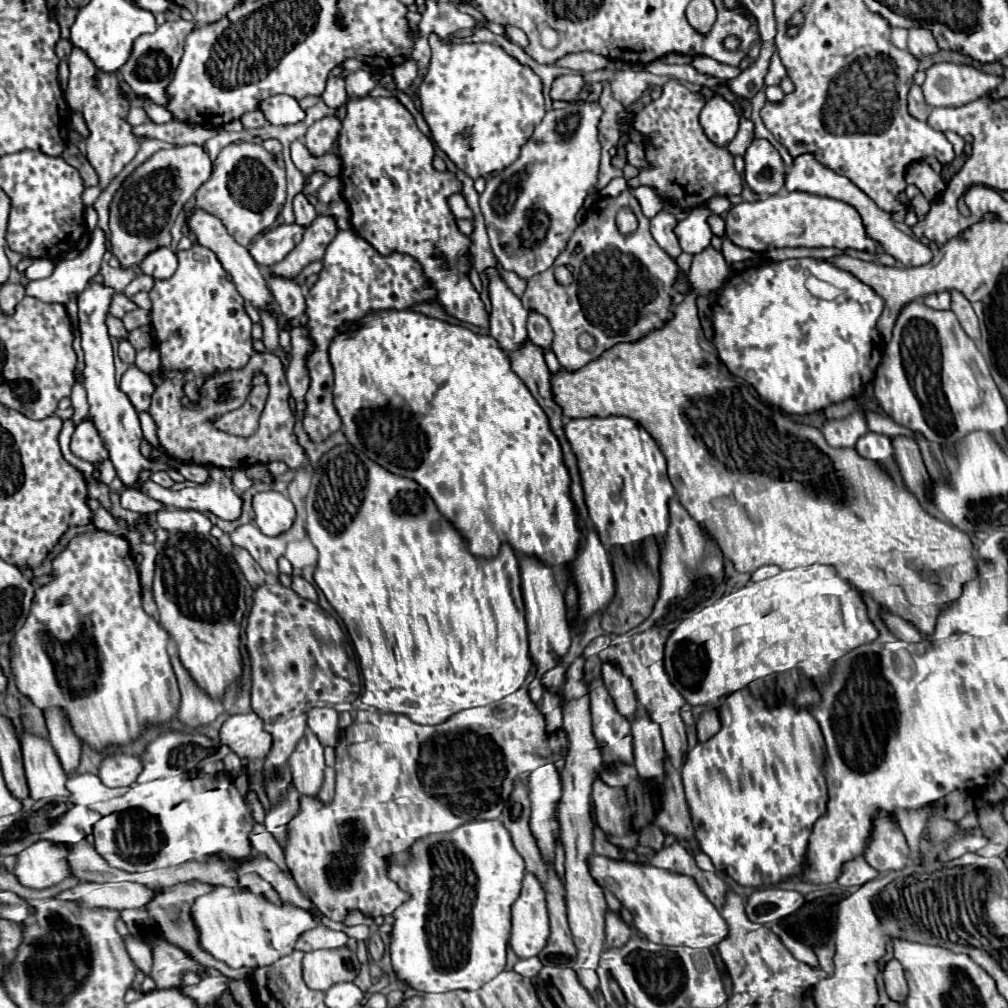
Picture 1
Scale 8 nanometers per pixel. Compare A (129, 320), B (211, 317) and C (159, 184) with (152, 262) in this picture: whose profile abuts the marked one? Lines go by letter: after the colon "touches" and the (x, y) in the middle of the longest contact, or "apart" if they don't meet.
A: apart
B: touches (173, 272)
C: touches (151, 252)

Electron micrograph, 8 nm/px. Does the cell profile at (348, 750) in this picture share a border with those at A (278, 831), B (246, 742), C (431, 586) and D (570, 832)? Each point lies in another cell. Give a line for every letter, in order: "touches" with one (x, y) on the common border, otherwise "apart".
A: touches (290, 821)
B: apart
C: touches (417, 722)
D: touches (568, 741)

